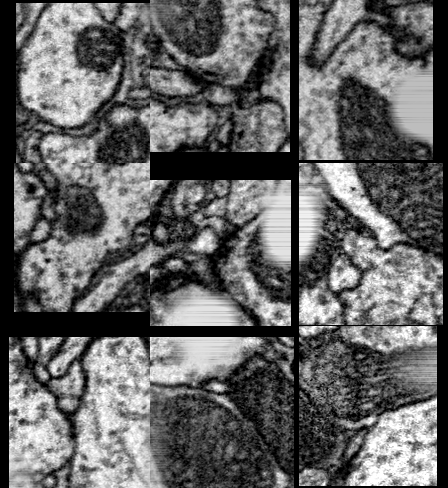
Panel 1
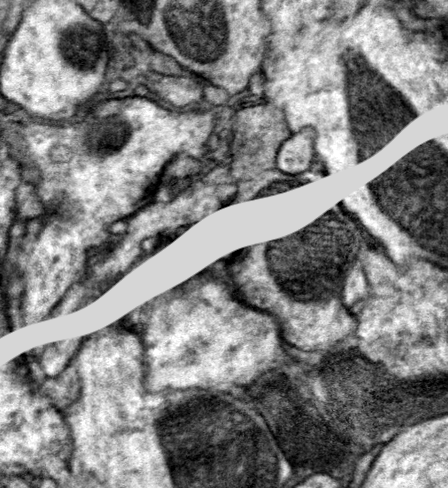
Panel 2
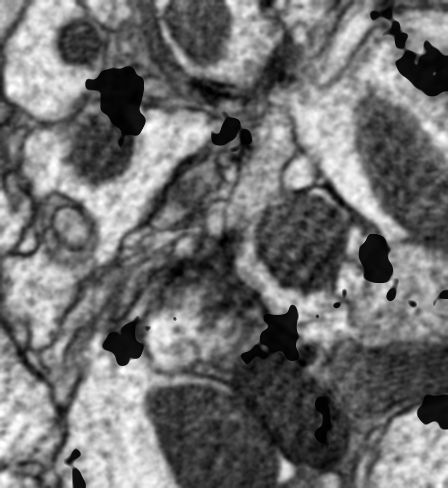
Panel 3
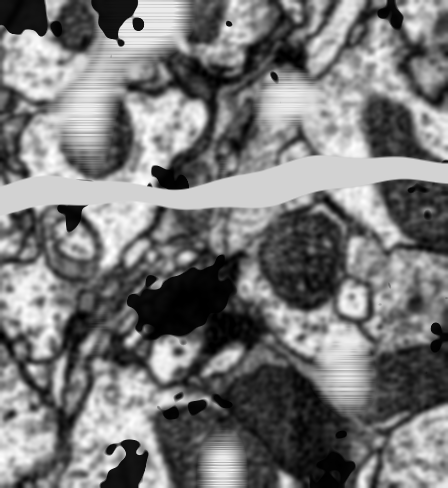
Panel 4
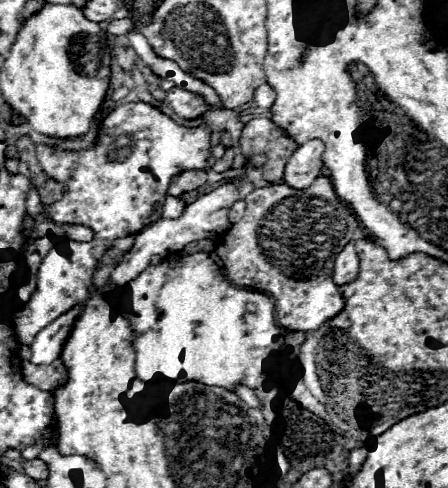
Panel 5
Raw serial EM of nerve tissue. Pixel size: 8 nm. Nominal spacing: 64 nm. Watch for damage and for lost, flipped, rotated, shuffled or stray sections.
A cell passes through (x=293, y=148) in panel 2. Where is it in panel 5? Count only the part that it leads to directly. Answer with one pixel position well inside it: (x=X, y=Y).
(x=305, y=166)

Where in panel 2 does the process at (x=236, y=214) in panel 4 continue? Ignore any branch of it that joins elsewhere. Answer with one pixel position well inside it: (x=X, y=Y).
(x=256, y=132)

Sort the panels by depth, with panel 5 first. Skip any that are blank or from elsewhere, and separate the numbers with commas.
5, 2, 1, 3, 4

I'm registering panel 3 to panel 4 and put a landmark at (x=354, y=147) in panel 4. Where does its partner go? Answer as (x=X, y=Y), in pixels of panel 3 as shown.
(x=355, y=162)

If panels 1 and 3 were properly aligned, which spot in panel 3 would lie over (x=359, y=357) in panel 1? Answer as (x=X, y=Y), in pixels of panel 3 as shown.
(x=371, y=360)

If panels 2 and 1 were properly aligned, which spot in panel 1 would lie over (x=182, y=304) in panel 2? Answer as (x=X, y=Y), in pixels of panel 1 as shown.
(x=166, y=304)

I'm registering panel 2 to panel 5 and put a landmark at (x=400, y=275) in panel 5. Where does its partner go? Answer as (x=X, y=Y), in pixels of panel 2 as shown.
(x=406, y=288)

